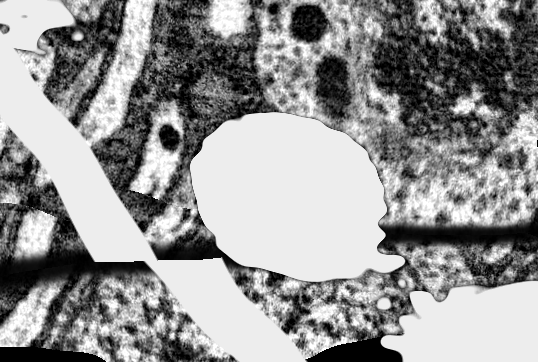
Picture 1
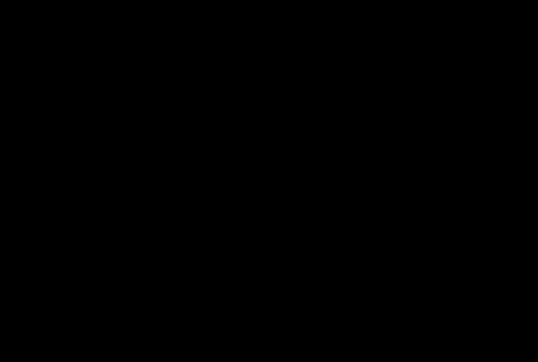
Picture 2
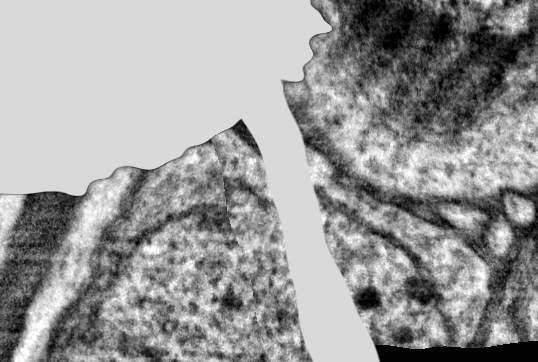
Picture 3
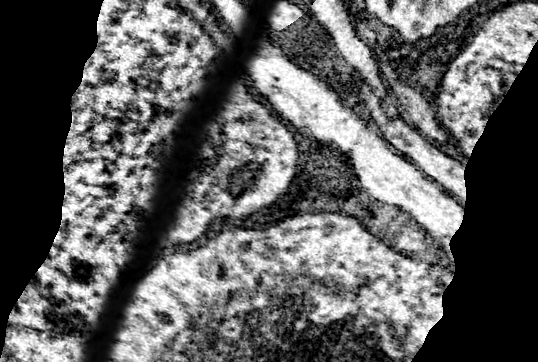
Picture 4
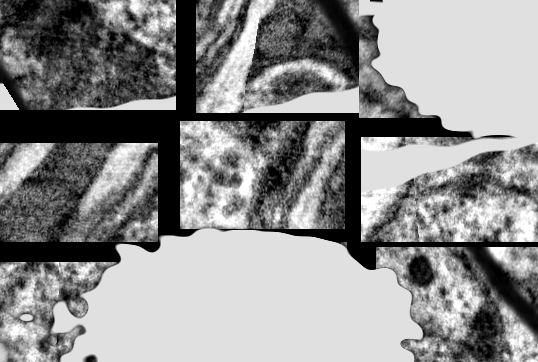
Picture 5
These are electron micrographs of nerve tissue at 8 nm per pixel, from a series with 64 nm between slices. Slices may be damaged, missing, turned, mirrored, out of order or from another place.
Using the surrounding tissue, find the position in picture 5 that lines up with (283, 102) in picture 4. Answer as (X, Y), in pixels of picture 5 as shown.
(392, 200)

